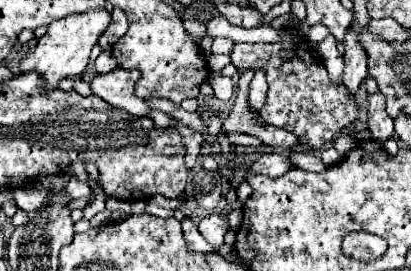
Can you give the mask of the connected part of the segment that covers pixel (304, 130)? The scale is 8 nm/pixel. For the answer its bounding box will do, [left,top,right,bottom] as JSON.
[230,29,358,149]

